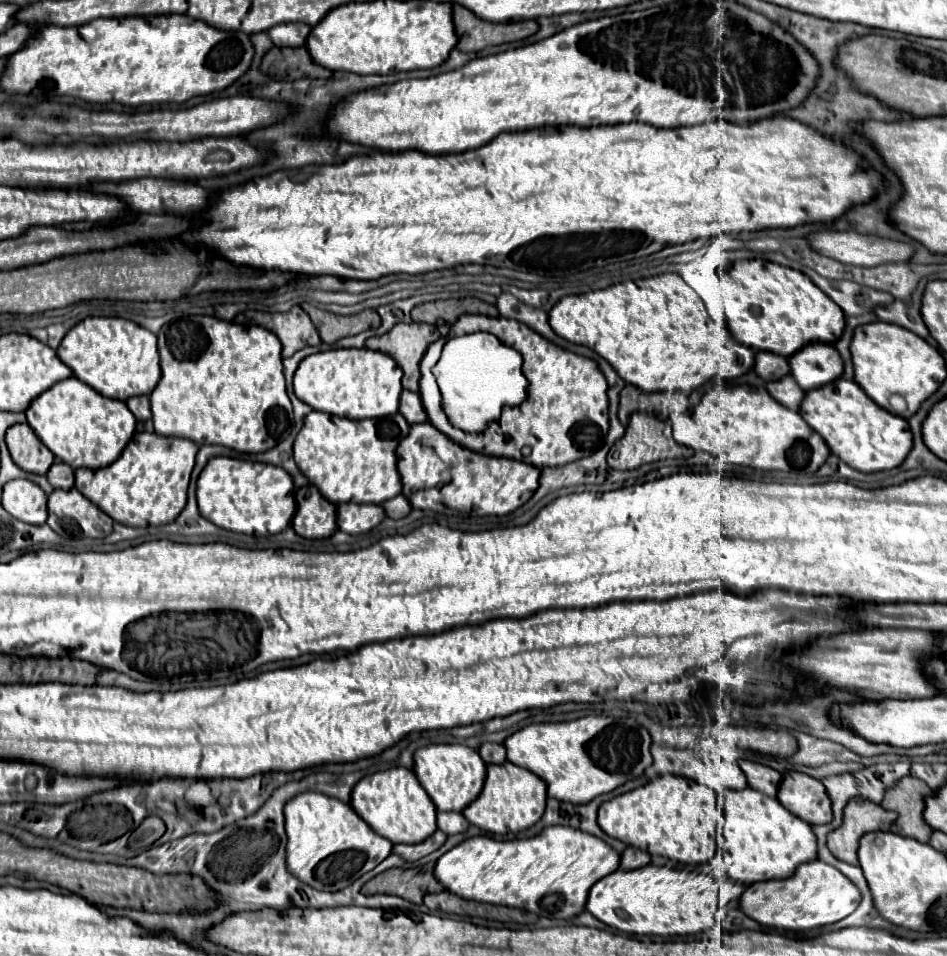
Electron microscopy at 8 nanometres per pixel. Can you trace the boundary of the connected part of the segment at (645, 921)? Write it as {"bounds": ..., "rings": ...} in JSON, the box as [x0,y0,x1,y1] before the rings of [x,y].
{"bounds":[587,865,717,935],"rings":[[[647,865],[635,871],[617,869],[615,873],[607,875],[599,883],[595,883],[589,891],[587,911],[603,921],[609,927],[615,927],[625,933],[635,935],[693,935],[707,931],[715,925],[715,911],[717,911],[717,883],[709,875],[697,873],[697,867],[692,871],[655,867]]]}

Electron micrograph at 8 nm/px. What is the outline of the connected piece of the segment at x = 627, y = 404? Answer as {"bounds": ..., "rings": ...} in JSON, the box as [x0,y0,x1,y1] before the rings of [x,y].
{"bounds":[619,385,641,425],"rings":[[[625,385],[621,391],[621,405],[619,405],[619,421],[621,425],[627,425],[629,415],[637,411],[637,401],[639,401],[641,389],[637,389],[635,385]]]}

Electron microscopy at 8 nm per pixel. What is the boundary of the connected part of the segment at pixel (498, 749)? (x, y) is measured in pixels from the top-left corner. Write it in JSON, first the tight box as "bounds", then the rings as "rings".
{"bounds":[479,743,505,763],"rings":[[[483,743],[479,747],[479,755],[485,759],[485,763],[505,763],[505,747],[501,743]]]}

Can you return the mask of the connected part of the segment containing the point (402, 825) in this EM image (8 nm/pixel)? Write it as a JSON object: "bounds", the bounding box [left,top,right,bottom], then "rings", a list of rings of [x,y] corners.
{"bounds":[351,767,435,843],"rings":[[[393,767],[387,771],[379,771],[363,777],[351,793],[351,807],[355,813],[369,823],[379,835],[389,839],[391,843],[419,843],[435,833],[435,805],[427,791],[417,781],[415,773],[405,767]]]}

